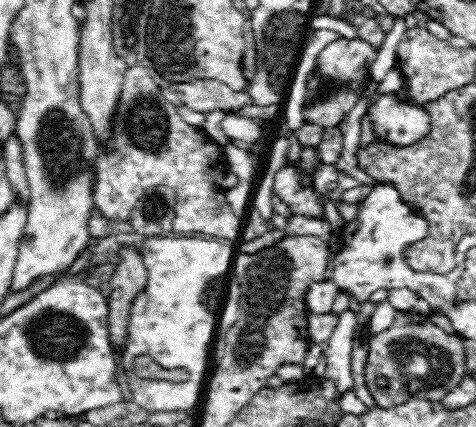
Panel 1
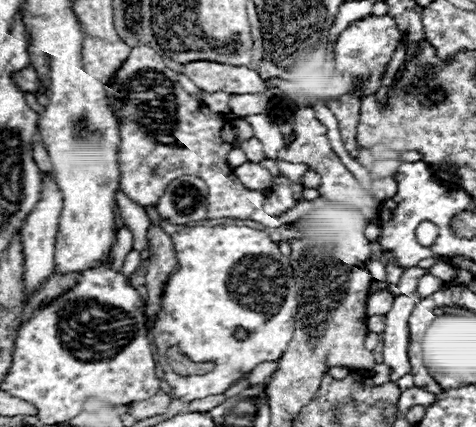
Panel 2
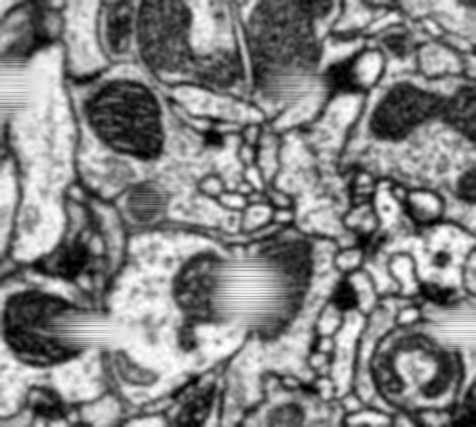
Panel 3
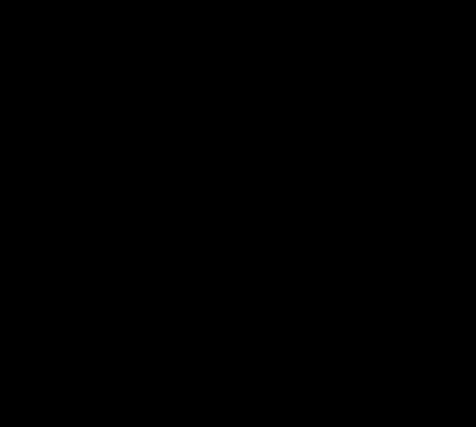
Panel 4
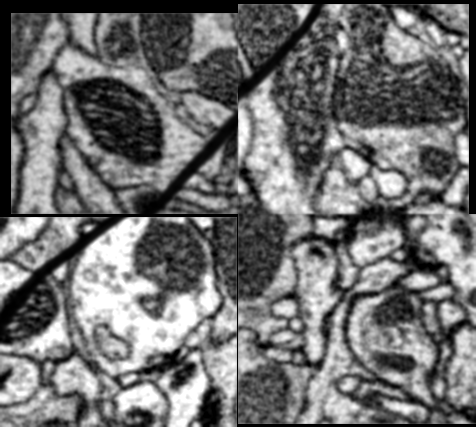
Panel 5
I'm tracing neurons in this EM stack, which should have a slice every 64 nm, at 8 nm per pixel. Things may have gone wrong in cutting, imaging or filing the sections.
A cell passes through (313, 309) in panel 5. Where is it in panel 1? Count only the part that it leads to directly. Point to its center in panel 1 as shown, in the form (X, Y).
(339, 349)

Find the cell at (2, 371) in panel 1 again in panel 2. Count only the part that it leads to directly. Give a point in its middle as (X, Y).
(59, 363)

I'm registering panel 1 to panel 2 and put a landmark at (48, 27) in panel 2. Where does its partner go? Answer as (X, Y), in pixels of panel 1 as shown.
(43, 40)

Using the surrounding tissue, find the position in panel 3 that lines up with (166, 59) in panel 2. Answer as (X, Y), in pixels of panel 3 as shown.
(152, 77)

